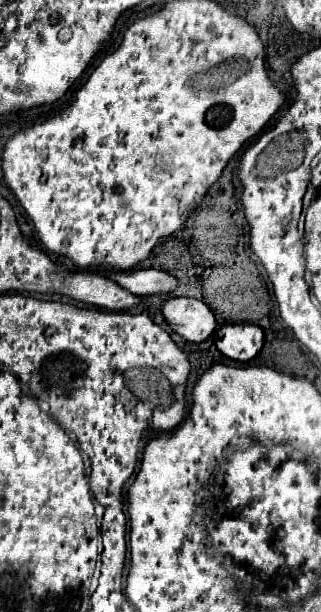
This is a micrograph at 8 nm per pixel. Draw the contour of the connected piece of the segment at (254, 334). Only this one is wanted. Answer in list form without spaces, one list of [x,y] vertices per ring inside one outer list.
[[[236,324],[222,326],[216,330],[218,350],[238,362],[250,362],[264,348],[264,330],[256,324]]]

